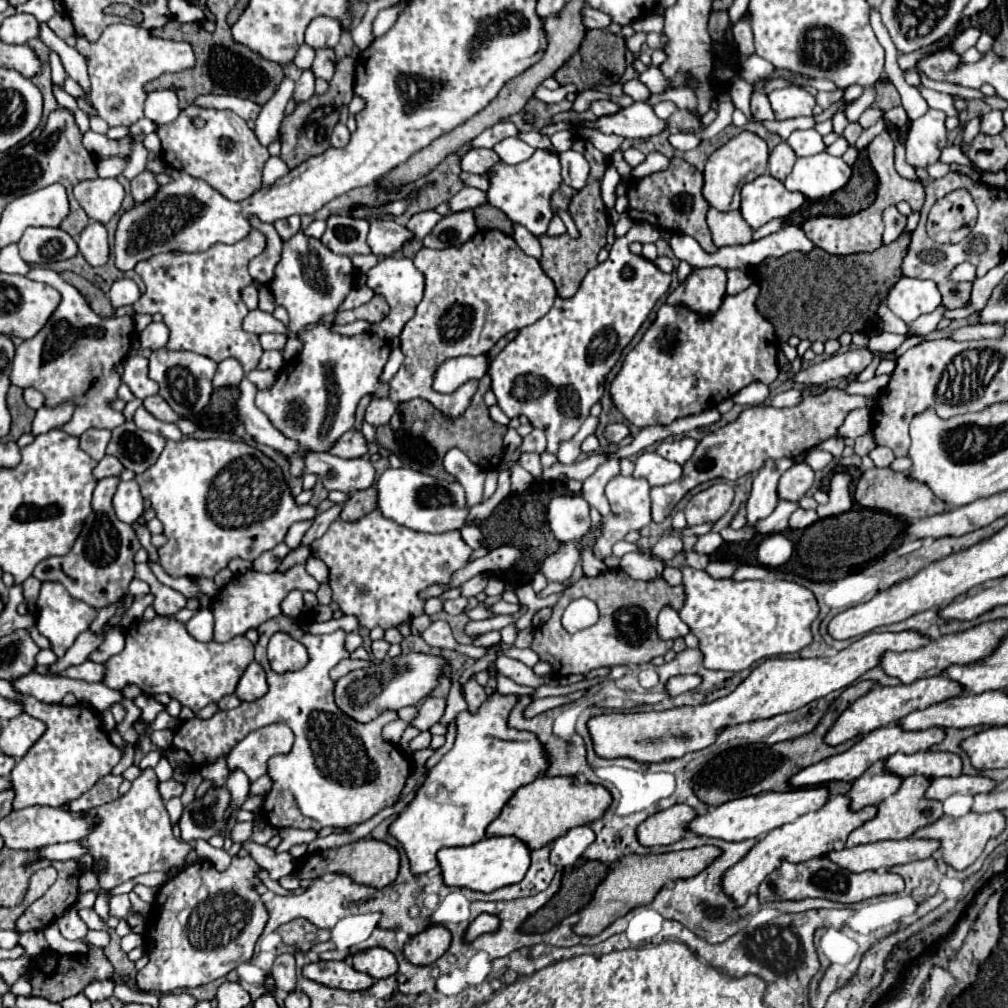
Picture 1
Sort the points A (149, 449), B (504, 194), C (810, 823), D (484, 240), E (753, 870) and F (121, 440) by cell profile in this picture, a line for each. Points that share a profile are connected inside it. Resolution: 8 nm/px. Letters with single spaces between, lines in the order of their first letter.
A F
B
C E
D

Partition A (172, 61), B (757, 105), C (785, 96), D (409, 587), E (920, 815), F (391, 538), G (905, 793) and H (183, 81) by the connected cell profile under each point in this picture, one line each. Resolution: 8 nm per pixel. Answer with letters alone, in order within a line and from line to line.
A
B
C
D F
E G
H

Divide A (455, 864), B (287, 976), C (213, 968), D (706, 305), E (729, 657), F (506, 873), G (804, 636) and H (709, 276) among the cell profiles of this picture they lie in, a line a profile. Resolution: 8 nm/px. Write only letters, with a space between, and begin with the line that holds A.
A F
B
C
D H
E G

